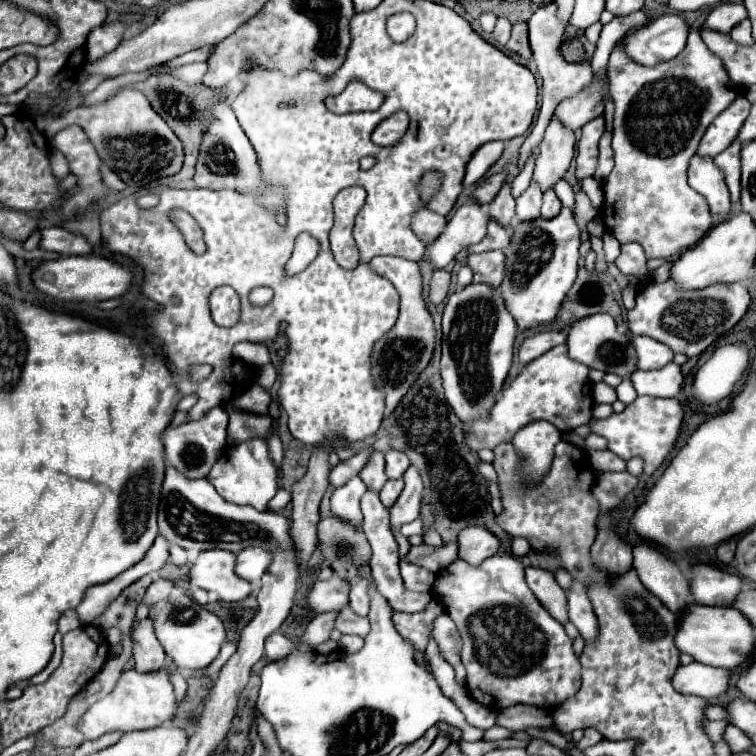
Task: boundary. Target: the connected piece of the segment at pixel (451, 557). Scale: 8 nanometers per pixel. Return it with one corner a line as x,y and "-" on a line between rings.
450,540
450,542
446,542
446,544
438,546
438,548
420,544
420,546
414,546
410,550
408,558
414,564
418,564
418,566
422,566
422,568
436,574
436,572
444,570
448,564
452,564
458,558
458,542

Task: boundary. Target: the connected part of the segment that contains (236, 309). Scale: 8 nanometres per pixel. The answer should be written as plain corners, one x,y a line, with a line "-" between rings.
230,286
218,287
210,296
212,318
219,326
230,327
240,318
240,298

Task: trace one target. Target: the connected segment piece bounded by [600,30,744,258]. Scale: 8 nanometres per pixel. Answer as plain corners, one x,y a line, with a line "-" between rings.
692,30
688,34
688,44
678,58
654,68
638,66
632,60
628,62
628,58
624,56
626,54
622,52
622,48
616,46
608,62
610,96
616,106
616,136
612,138
616,166
602,184
604,206
600,206
600,218
606,230
610,230
620,244
638,242
644,246
648,258
672,258
688,250
688,246
694,246
694,242
700,242
700,238
704,238
704,234
708,234
708,230
712,228
708,202
704,202
704,196
688,186
686,170
708,124
722,110
726,110
734,102
734,98
742,96
744,88
736,86
728,78
720,58
716,58
704,46
698,30

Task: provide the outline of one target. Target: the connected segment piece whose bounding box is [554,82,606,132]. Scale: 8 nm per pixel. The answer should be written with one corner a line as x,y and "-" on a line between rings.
592,82
586,90
582,90
576,98
564,100
558,108
556,108
556,118
570,128
572,132
580,130
584,124
588,124
590,120
594,120
596,116
604,114
604,84

